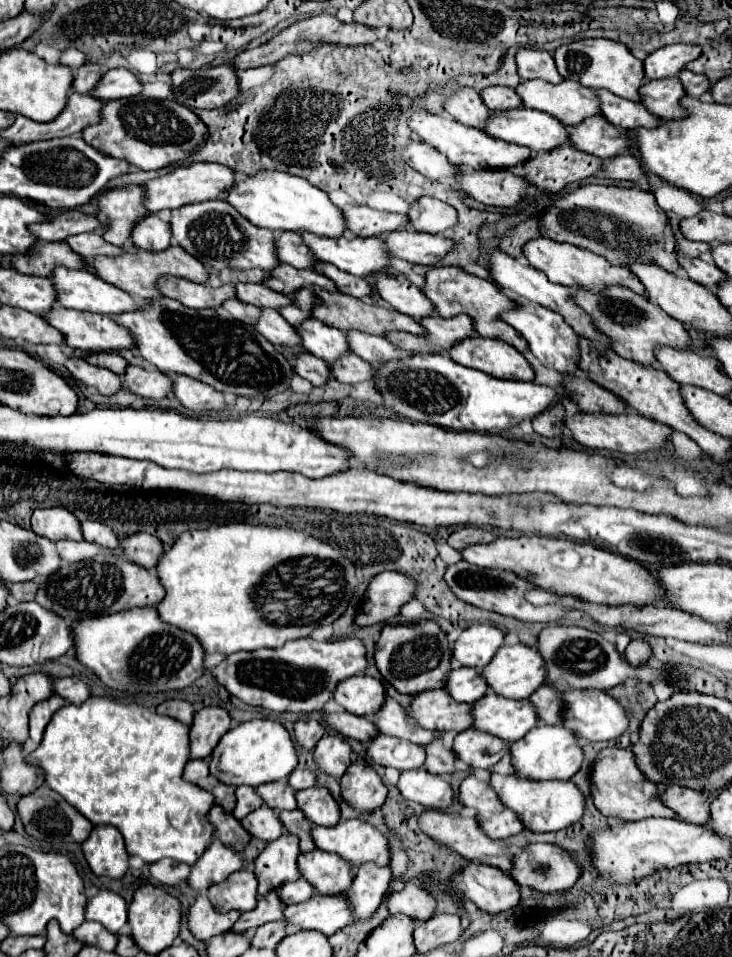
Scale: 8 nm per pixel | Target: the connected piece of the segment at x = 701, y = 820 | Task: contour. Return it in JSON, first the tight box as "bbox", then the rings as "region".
{"bbox":[659,785,709,825],"region":[[[671,785],[663,789],[659,799],[675,811],[675,817],[687,823],[695,825],[707,825],[709,823],[709,801],[695,789],[685,789]]]}

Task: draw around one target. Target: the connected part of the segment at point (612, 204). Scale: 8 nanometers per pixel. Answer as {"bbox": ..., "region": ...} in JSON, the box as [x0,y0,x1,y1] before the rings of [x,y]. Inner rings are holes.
{"bbox":[541,185,679,273],"region":[[[585,185],[569,195],[557,199],[549,211],[545,211],[541,233],[553,241],[565,241],[581,249],[593,251],[605,257],[613,265],[655,263],[669,273],[677,273],[679,245],[669,225],[667,213],[657,205],[651,191],[631,187],[605,187]]]}

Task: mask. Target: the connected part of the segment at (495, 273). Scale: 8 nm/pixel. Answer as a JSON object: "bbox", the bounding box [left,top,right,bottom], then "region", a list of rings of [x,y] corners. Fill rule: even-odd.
{"bbox":[491,251,611,349],"region":[[[497,251],[491,255],[491,279],[503,287],[503,289],[511,289],[515,295],[519,297],[525,297],[527,301],[533,301],[537,305],[543,305],[543,307],[549,307],[553,311],[557,311],[571,327],[573,331],[579,335],[579,337],[585,337],[589,341],[597,341],[601,343],[603,349],[611,349],[611,343],[607,343],[607,339],[599,339],[599,335],[595,335],[595,327],[591,327],[591,319],[587,319],[587,315],[583,315],[583,311],[579,311],[579,305],[577,303],[571,303],[571,289],[569,287],[563,287],[563,285],[555,285],[551,283],[541,271],[533,269],[529,263],[525,265],[523,259],[513,259],[509,257],[505,251]]]}

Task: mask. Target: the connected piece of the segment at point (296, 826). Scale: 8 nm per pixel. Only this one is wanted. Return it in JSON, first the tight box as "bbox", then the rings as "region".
{"bbox":[279,811,315,853],"region":[[[281,811],[279,813],[279,821],[283,823],[283,827],[291,833],[291,835],[297,835],[299,837],[299,849],[305,853],[305,851],[313,851],[315,849],[315,843],[311,839],[311,827],[313,823],[309,823],[301,811]]]}

